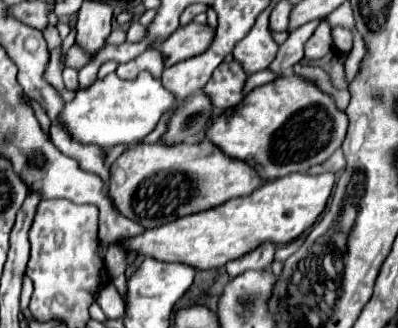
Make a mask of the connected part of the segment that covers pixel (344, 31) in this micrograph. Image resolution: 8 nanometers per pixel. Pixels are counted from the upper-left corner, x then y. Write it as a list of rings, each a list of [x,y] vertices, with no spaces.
[[[335,26],[333,28],[333,42],[339,52],[349,52],[353,47],[353,34],[345,26]]]

